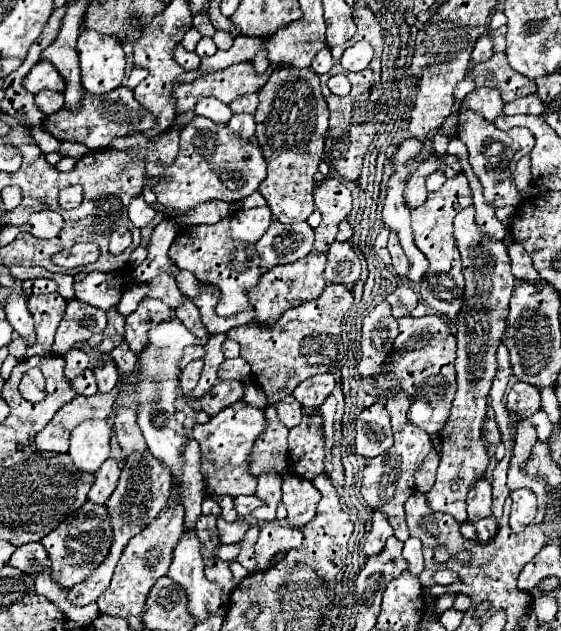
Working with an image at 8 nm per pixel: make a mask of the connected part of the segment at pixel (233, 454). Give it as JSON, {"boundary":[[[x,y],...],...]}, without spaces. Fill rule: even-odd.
{"boundary":[[[244,400],[234,402],[226,410],[218,412],[210,418],[208,424],[196,424],[192,430],[192,438],[198,440],[202,448],[202,474],[206,478],[206,492],[212,494],[254,494],[256,490],[256,476],[248,472],[248,456],[252,446],[260,434],[266,430],[264,410],[246,404]]]}

